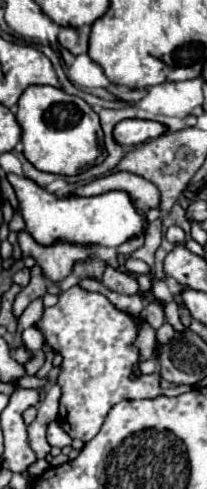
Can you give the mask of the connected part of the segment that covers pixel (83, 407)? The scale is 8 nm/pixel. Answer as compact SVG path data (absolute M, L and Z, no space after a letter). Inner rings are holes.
M79 284L71 286L59 296L55 306L43 310L35 326L43 332L45 344L63 356L57 376L57 384L61 386L57 422L71 438L89 442L101 428L107 412L121 400L157 398L159 394L176 397L188 392L186 385L162 388L159 374L139 376L135 382L129 380L133 366L139 362L139 348L135 346L139 322L131 314L115 308L99 292L83 290Z

